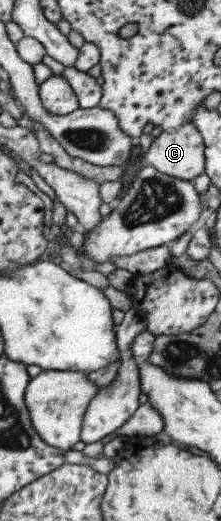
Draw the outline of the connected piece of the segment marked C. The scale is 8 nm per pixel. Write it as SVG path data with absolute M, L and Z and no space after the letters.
M189 121L176 130L162 130L142 160L162 174L192 181L204 172L204 147L198 129Z

